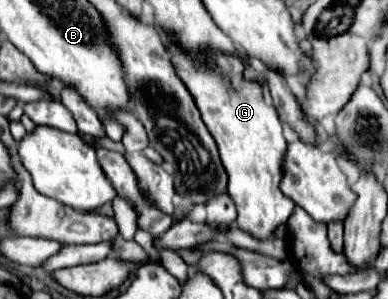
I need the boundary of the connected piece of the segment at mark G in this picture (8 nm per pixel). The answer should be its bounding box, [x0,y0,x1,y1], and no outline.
[166,36,296,240]

